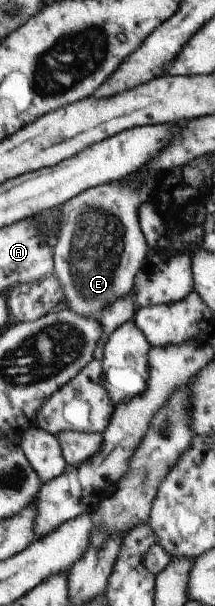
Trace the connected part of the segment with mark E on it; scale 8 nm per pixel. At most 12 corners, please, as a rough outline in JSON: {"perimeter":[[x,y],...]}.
{"perimeter":[[147,182],[104,184],[59,207],[54,277],[99,318],[132,296],[148,257]]}

